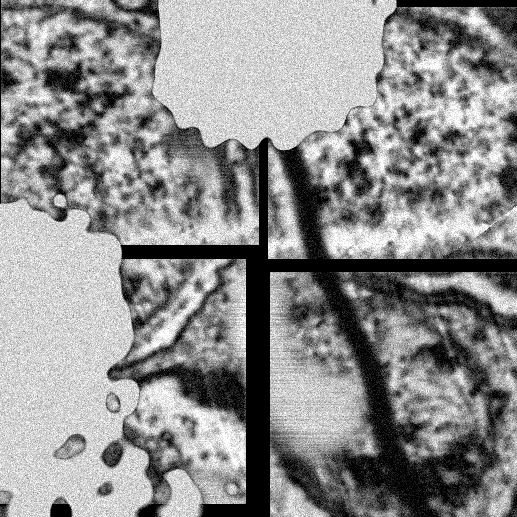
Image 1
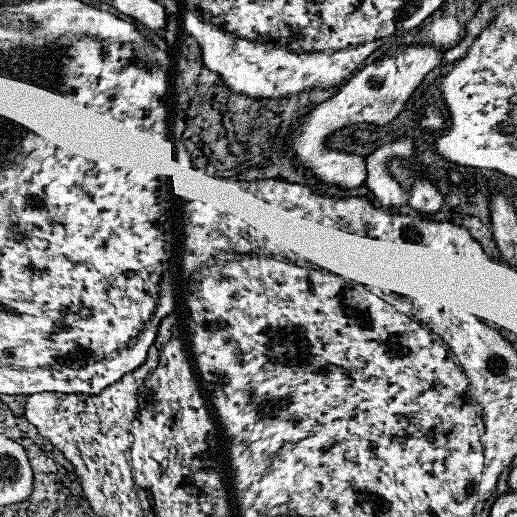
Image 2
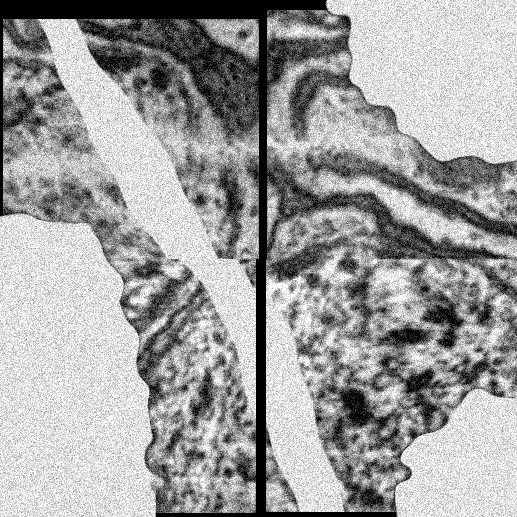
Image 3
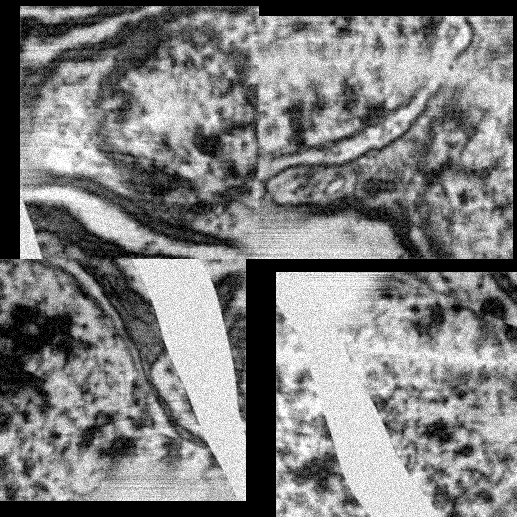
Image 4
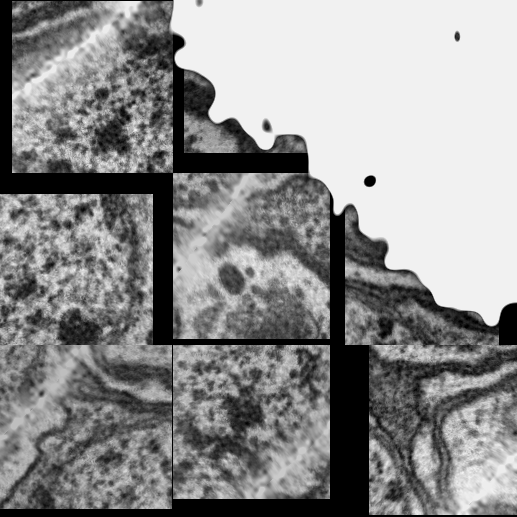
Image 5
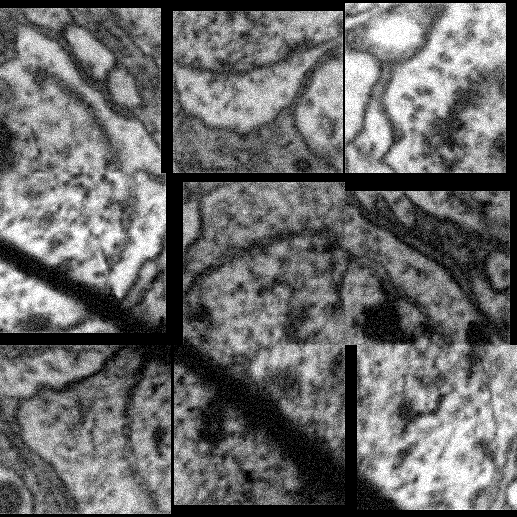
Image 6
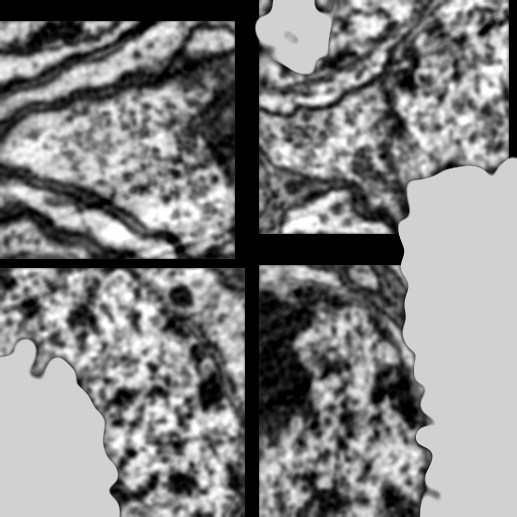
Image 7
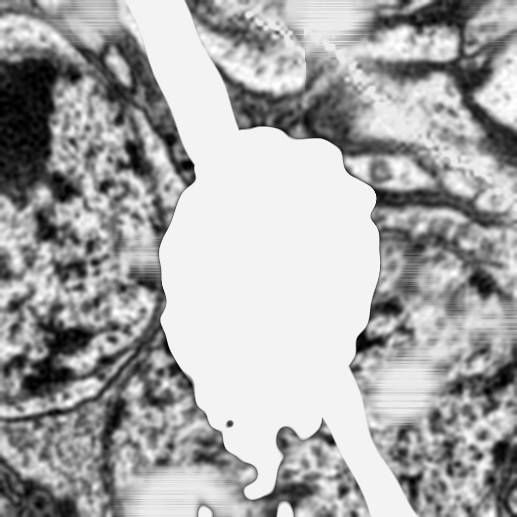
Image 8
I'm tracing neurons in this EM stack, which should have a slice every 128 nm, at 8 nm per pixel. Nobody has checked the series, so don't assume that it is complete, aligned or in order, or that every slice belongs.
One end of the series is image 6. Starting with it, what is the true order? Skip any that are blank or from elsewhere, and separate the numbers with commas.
6, 2, 8, 7, 3, 4, 5, 1

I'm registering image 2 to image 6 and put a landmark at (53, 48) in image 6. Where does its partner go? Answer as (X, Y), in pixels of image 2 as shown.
(117, 30)

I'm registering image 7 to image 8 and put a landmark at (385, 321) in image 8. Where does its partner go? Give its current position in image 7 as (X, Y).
(82, 325)

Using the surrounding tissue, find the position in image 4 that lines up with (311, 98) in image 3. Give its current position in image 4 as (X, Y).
(58, 91)

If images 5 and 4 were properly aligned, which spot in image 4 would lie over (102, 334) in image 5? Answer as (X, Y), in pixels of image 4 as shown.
(503, 484)

